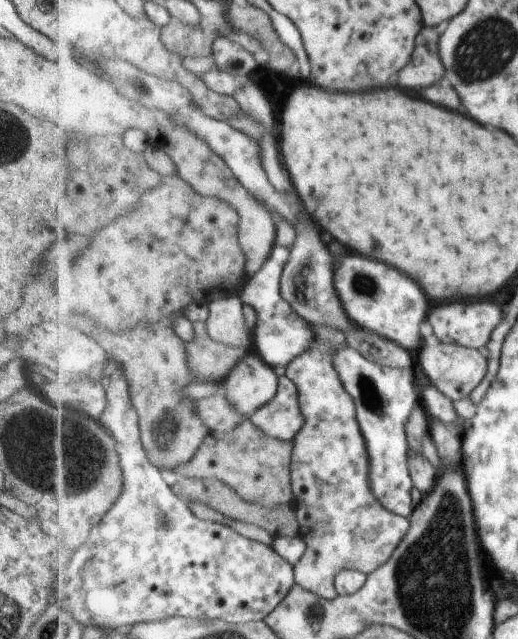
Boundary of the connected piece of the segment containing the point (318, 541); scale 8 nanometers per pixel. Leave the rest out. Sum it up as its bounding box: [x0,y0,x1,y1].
[286,324,411,599]

